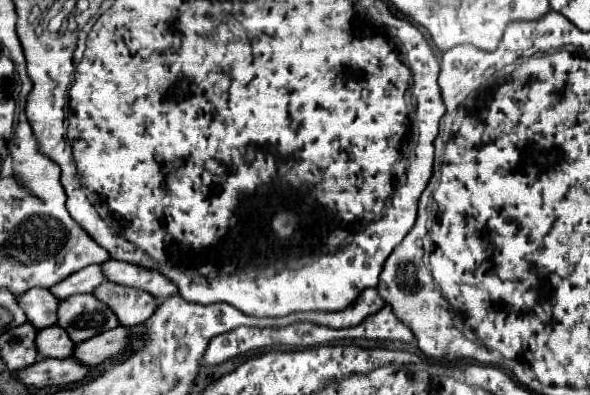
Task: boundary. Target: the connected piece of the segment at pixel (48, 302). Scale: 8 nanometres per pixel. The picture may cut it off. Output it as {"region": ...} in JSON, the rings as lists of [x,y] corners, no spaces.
{"region":[[[32,288],[20,298],[20,306],[28,314],[28,322],[36,324],[36,328],[48,328],[58,322],[58,306],[60,298],[54,296],[48,288]]]}

